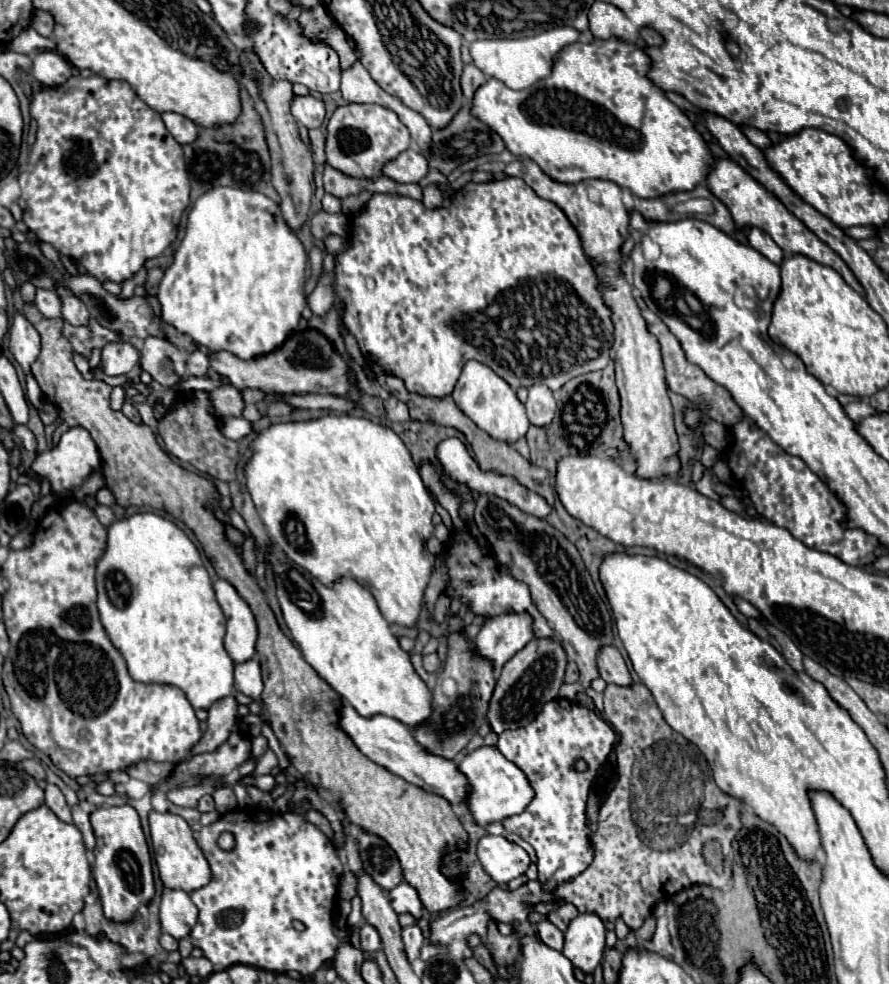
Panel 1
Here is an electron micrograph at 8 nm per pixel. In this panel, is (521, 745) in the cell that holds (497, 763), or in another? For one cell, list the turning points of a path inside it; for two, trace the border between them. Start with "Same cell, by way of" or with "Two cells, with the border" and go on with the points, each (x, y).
Two cells, with the border (496, 746), (507, 760), (514, 762), (515, 766), (518, 766), (525, 773), (531, 788), (534, 790), (533, 800), (529, 802), (527, 808), (521, 813)

